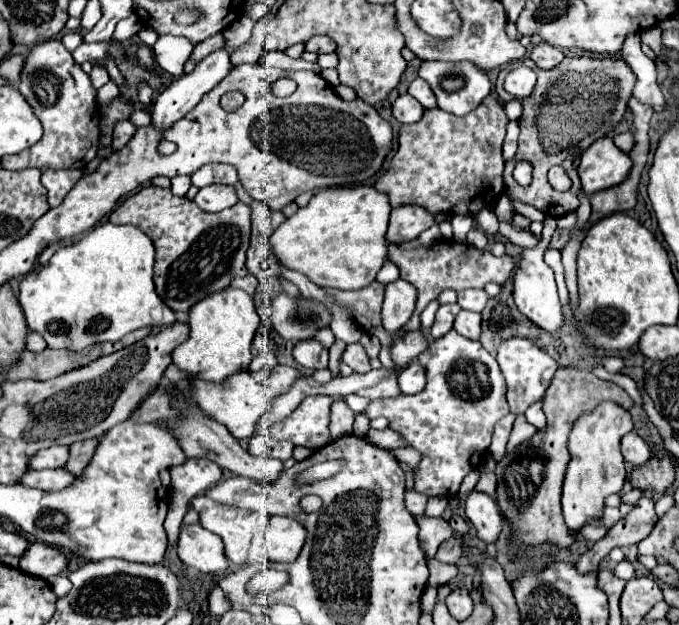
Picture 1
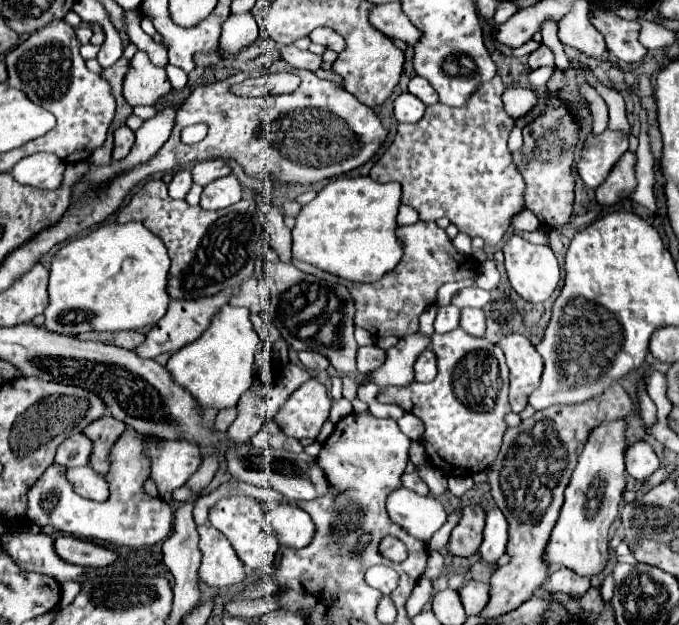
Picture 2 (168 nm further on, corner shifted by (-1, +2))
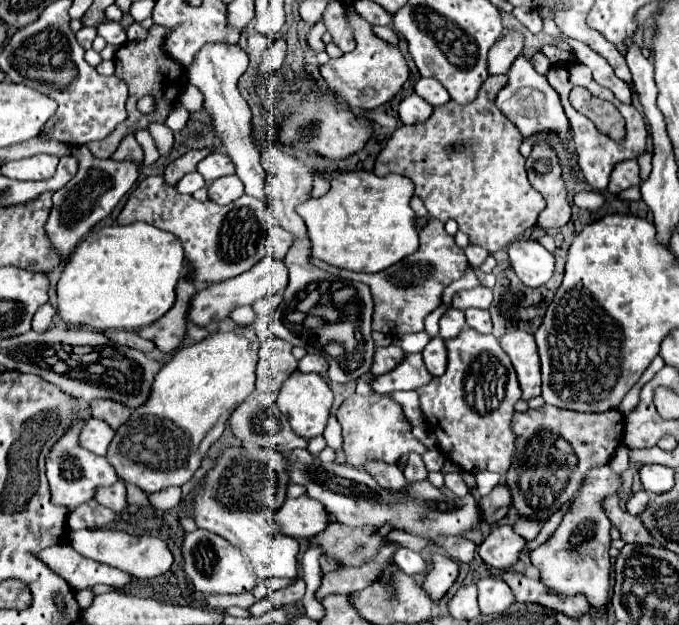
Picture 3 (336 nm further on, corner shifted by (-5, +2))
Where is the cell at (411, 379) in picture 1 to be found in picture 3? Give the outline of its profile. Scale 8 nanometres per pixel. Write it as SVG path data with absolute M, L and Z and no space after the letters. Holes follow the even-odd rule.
M440 336L432 338L422 352L424 364L432 376L442 376L446 370L446 346Z

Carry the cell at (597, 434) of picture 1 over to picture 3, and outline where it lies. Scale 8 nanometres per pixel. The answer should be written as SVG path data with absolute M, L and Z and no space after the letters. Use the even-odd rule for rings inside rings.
M610 464L590 468L582 486L568 502L568 510L562 516L556 532L536 550L530 560L540 570L542 582L558 594L586 594L594 608L602 608L608 602L610 588L610 528L612 522L606 516L604 500L614 496L622 486L622 476L612 472Z

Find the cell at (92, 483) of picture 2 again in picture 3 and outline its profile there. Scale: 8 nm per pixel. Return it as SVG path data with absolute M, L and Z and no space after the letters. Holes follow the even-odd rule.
M118 480L112 486L98 486L94 500L114 512L124 512L126 510L126 488L124 482Z

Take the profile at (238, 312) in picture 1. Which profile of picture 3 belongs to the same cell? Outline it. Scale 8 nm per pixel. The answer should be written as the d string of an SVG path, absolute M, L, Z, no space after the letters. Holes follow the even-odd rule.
M244 324L236 326L232 332L216 330L200 342L180 348L174 354L174 358L168 364L164 364L164 368L154 378L150 400L138 412L132 412L130 420L114 434L106 458L114 466L116 474L124 482L136 484L146 494L158 492L168 486L186 484L200 468L200 462L206 456L208 448L222 436L224 424L228 422L234 408L238 408L238 404L242 404L246 396L254 390L258 348L260 342L254 330Z

